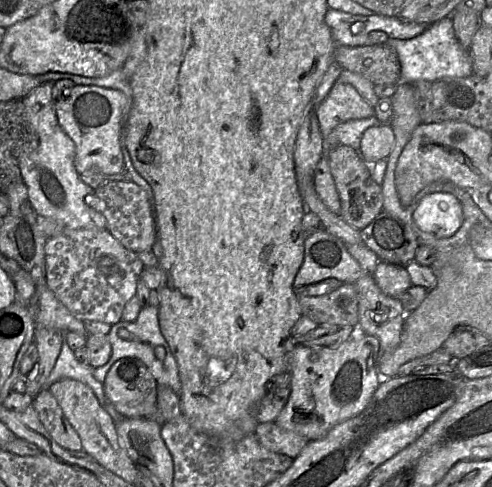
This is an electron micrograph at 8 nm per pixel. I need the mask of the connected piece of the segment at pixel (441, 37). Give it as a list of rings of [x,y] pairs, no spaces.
[[[450,17],[436,21],[412,39],[388,38],[383,44],[393,49],[398,56],[401,82],[414,83],[418,80],[436,81],[447,78],[465,78],[473,74],[469,50],[464,49],[457,41]]]

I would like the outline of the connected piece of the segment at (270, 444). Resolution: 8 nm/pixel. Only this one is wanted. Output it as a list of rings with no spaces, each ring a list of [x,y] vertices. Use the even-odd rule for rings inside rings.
[[[274,422],[259,423],[254,435],[266,449],[294,459],[308,443],[308,440],[294,432],[278,427]]]

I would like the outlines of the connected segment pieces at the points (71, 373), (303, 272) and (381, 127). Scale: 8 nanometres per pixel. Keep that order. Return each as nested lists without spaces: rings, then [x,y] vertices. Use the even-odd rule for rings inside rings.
[[[64,342],[56,364],[47,377],[42,389],[48,390],[53,383],[61,379],[68,378],[78,380],[85,383],[93,390],[94,394],[103,406],[105,400],[108,400],[105,396],[103,383],[97,381],[93,376],[93,369],[95,368],[82,366],[76,359],[74,350],[72,350],[68,344]]]
[[[324,229],[308,235],[304,241],[303,262],[294,278],[295,290],[333,278],[353,284],[362,275],[359,263],[350,255],[345,243]]]
[[[377,124],[364,131],[358,154],[366,164],[387,160],[395,144],[395,135],[389,124]]]

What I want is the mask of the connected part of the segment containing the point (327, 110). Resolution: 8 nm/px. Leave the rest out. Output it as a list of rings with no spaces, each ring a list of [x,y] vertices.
[[[338,79],[313,112],[317,116],[321,133],[326,137],[343,122],[373,117],[374,106],[354,86]]]

